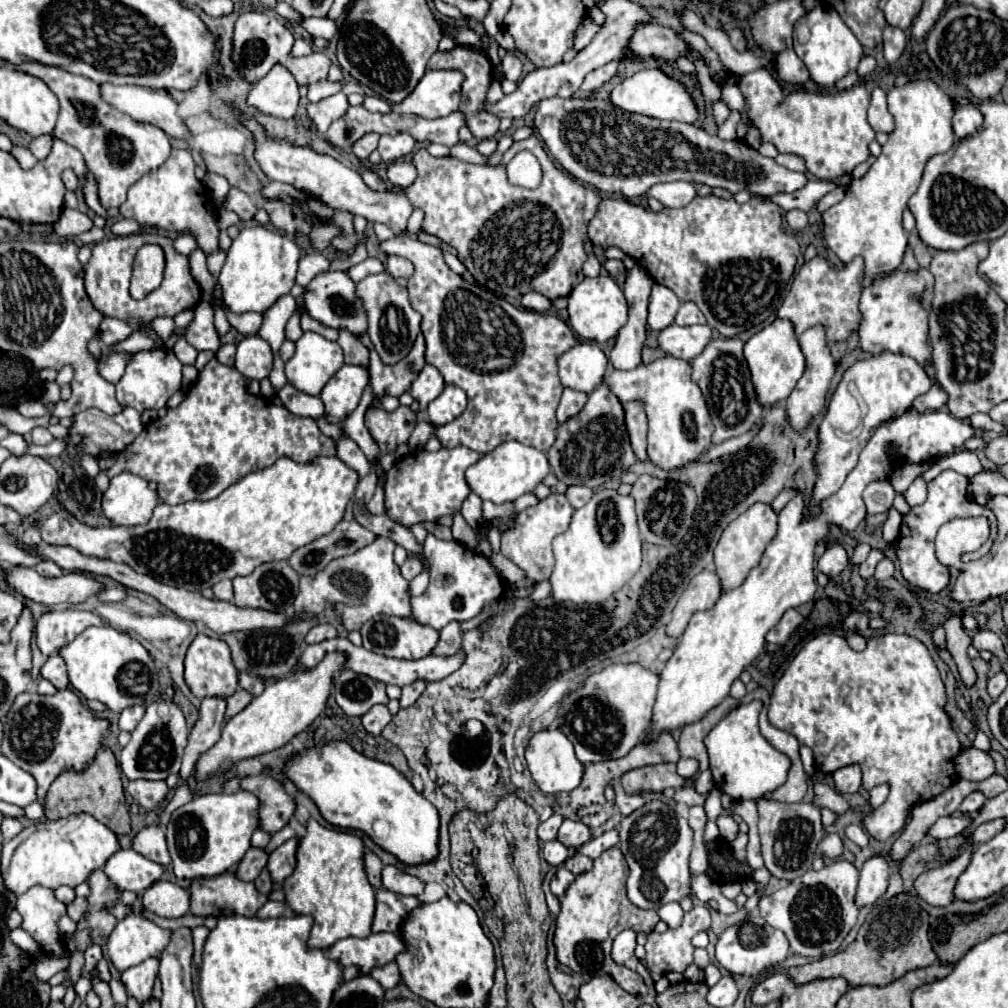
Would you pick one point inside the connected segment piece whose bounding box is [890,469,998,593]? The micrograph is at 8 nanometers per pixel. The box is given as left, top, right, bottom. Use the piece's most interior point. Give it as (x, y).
(947, 497)

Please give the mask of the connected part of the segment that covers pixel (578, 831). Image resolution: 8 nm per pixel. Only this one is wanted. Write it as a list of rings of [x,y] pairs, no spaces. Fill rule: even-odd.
[[[564,819],[560,831],[558,831],[558,837],[556,837],[566,849],[574,851],[578,849],[580,845],[584,845],[586,841],[590,841],[590,829],[580,823],[580,821],[572,821],[572,819]]]

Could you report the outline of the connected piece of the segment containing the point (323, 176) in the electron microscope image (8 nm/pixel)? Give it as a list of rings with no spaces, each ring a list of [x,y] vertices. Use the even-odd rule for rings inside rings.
[[[242,115],[240,121],[246,123],[246,127],[254,133],[254,137],[256,137],[256,159],[258,159],[262,171],[272,181],[290,183],[290,185],[294,185],[294,187],[310,193],[312,197],[318,197],[320,201],[332,205],[334,209],[360,215],[364,219],[368,219],[368,221],[384,223],[396,235],[406,231],[406,223],[408,223],[408,217],[412,213],[412,205],[408,203],[408,199],[402,193],[396,195],[396,193],[390,193],[390,191],[384,191],[384,193],[372,191],[372,189],[368,189],[364,185],[364,181],[362,181],[362,177],[360,177],[358,171],[342,165],[334,157],[318,155],[312,149],[294,147],[294,145],[288,145],[286,141],[272,141],[272,139],[266,137],[266,133],[262,131],[262,127],[254,119],[250,119],[248,115]]]

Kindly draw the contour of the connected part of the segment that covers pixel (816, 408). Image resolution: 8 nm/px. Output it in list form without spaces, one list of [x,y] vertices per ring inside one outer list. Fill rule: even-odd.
[[[812,327],[804,335],[800,335],[800,349],[806,357],[806,371],[802,379],[798,381],[798,385],[794,387],[794,391],[790,393],[790,397],[786,399],[786,421],[798,433],[802,433],[814,421],[814,417],[818,417],[818,413],[822,411],[830,381],[836,369],[830,349],[828,349],[828,341],[824,339],[824,327]]]

